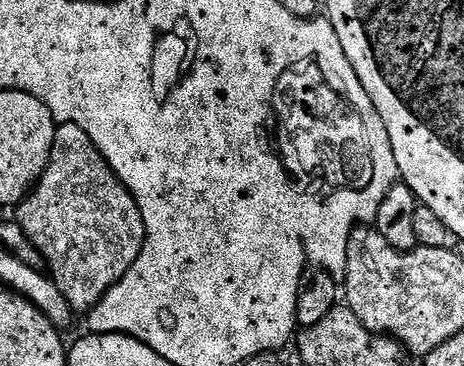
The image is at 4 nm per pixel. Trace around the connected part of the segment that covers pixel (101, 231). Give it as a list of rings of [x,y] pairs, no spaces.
[[[65,123],[56,128],[55,138],[53,139],[53,151],[47,164],[47,170],[39,178],[38,185],[19,202],[17,212],[19,212],[17,214],[18,223],[21,227],[25,227],[25,235],[29,235],[29,239],[33,239],[37,251],[41,251],[41,255],[47,260],[46,272],[61,291],[61,295],[65,295],[65,299],[71,304],[72,310],[75,311],[79,311],[79,309],[90,311],[127,274],[129,267],[133,267],[137,255],[141,255],[143,244],[145,243],[145,235],[147,234],[141,211],[137,207],[133,195],[125,188],[123,180],[111,169],[109,163],[101,155],[101,151],[97,151],[93,139],[89,139],[89,135],[85,135],[85,131],[81,127],[77,127],[77,123]]]

